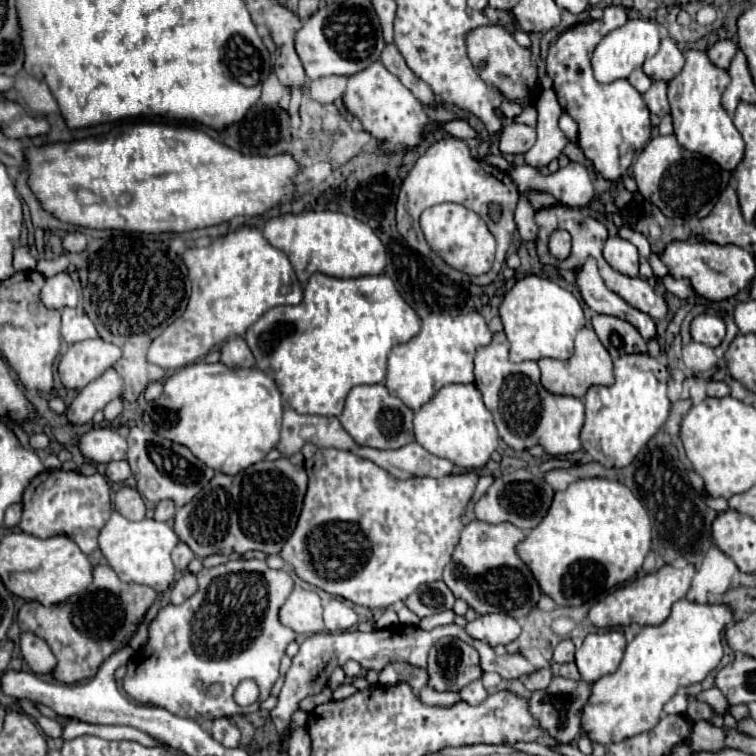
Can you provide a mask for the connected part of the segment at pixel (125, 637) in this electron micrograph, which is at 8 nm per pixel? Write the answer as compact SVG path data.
M96 565L92 569L92 575L92 583L84 591L80 591L78 601L64 601L50 607L28 601L20 607L16 617L20 631L32 631L50 645L52 653L58 659L54 677L68 685L94 677L98 667L114 651L122 649L130 641L148 607L156 599L156 591L152 587L120 581L110 565Z

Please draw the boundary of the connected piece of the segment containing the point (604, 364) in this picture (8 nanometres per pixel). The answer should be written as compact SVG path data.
M582 327L576 335L576 351L568 361L554 361L554 359L540 359L538 361L542 371L542 385L546 391L554 395L570 395L582 399L592 385L612 385L612 359L606 347L600 343L592 327Z

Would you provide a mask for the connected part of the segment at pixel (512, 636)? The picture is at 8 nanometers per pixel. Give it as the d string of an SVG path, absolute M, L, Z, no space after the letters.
M492 613L492 615L482 615L476 621L466 625L466 633L472 635L474 639L486 641L488 645L508 645L516 641L522 633L520 625L516 619L504 615L504 613Z

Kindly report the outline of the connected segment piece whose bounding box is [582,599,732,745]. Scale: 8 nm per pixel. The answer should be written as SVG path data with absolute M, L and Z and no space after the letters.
M680 599L662 625L644 627L626 645L618 671L592 683L592 695L582 715L582 729L590 741L610 745L650 731L678 687L698 683L718 667L722 659L722 629L728 621L732 621L732 611L726 605L698 605Z

